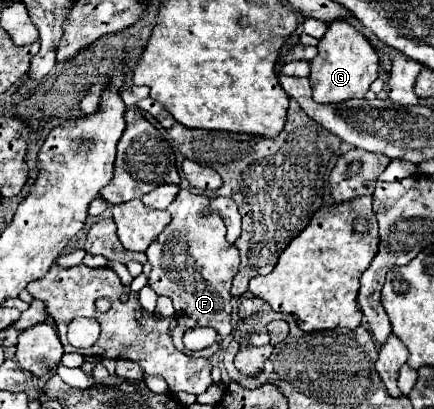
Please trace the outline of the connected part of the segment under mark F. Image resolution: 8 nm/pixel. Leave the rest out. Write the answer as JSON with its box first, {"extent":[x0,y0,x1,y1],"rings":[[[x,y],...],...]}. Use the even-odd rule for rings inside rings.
{"extent":[147,188,239,358],"rings":[[[181,188],[175,200],[169,204],[167,212],[171,214],[171,222],[163,228],[159,238],[155,238],[149,246],[147,260],[151,262],[153,270],[149,274],[149,284],[159,296],[169,296],[175,306],[175,318],[179,320],[181,328],[195,328],[195,326],[211,326],[219,332],[217,343],[201,351],[191,351],[183,345],[183,332],[179,332],[179,326],[171,332],[171,340],[174,346],[184,354],[193,357],[209,358],[219,342],[223,342],[231,332],[231,282],[239,270],[239,250],[225,240],[225,224],[217,212],[205,214],[205,208],[209,206],[209,196],[195,194],[187,188]]]}

